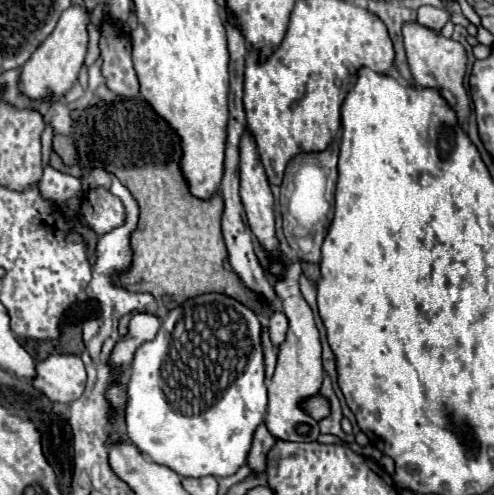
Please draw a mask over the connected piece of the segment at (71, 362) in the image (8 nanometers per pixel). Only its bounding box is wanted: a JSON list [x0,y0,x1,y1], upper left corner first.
[34,354,86,402]

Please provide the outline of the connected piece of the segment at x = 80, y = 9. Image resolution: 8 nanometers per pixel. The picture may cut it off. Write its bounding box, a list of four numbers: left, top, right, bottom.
[20,4,90,100]

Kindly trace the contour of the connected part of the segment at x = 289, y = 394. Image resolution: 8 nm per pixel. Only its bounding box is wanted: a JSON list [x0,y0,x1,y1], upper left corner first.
[264,260,324,442]

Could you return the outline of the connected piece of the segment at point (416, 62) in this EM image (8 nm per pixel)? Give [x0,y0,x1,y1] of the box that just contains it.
[402,22,468,124]

